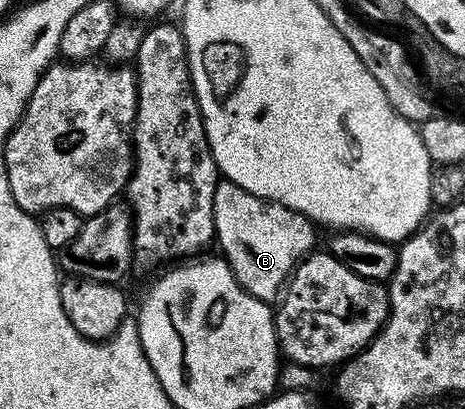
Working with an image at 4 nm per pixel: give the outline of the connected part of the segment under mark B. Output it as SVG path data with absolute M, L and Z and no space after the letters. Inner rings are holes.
M219 178L212 197L212 213L216 243L222 246L221 254L234 270L238 284L257 299L277 300L296 264L315 250L316 227L306 216L256 197L228 178Z

